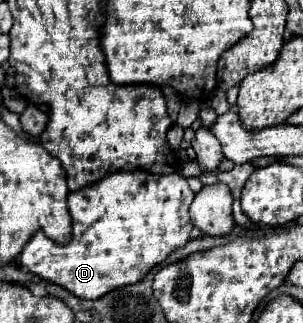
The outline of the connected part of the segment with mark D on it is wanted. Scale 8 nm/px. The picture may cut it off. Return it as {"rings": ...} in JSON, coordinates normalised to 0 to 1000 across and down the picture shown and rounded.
{"rings":[[[482,526],[442,533],[383,533],[356,539],[343,557],[284,576],[224,607],[224,638],[238,663],[238,743],[211,762],[172,749],[139,718],[125,718],[73,774],[66,817],[86,824],[106,848],[191,879],[238,904],[251,923],[304,929],[337,923],[363,898],[462,873],[515,817],[541,811],[574,774],[614,762],[627,743],[640,693],[627,687],[620,644],[640,619],[640,594],[620,576],[620,557],[594,539],[515,545]]]}

